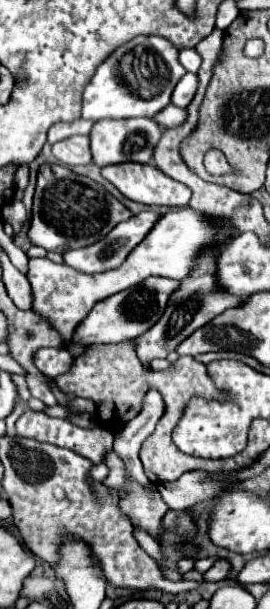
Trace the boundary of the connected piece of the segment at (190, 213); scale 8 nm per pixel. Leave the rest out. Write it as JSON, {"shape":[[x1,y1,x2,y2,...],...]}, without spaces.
{"shape":[[183,207,161,215,159,221,153,225,153,229,147,233,147,237,135,247,133,253,127,255,123,265,107,273,85,275,67,265,53,263,49,259,29,259,27,279,33,291,31,311,43,317,61,335,63,347,67,347,71,343,71,335,75,327,83,321,83,317,91,311,91,307,97,301,103,301,119,291,125,291,145,281,147,277,169,277,179,281,189,273,197,251,201,251,205,245,215,245,215,243,225,245,227,241,231,241,231,237,233,233,227,223,213,223,201,213]]}

